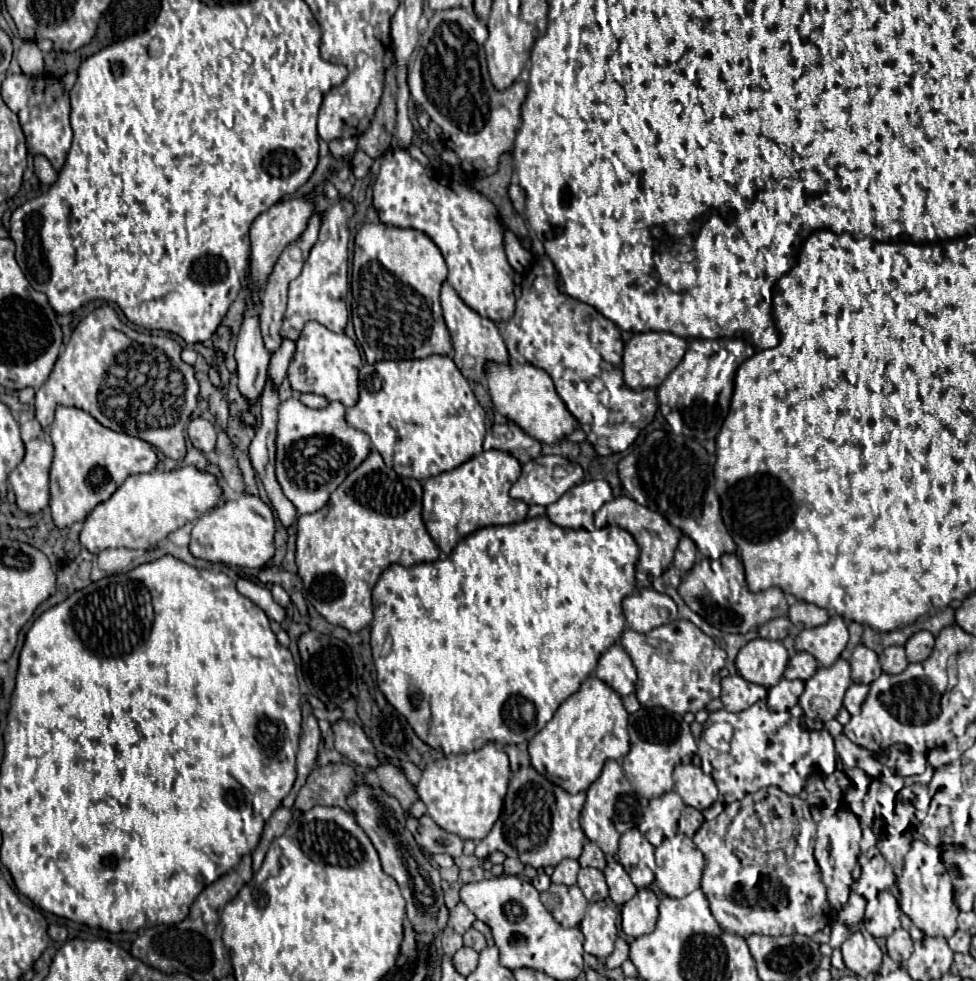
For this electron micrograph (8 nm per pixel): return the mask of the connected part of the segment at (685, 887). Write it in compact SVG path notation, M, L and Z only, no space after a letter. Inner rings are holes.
M677 833L671 839L665 839L657 851L657 871L655 883L669 897L685 897L691 891L699 889L701 873L703 873L703 853L695 847L695 843Z

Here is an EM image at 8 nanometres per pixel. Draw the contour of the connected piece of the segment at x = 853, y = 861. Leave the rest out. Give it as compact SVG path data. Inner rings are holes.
M847 807L837 809L833 815L825 815L817 827L815 837L815 859L821 867L823 883L827 887L827 897L833 909L841 909L849 899L849 885L853 883L851 871L857 865L859 859L859 841L861 841L861 827L859 819L847 811Z

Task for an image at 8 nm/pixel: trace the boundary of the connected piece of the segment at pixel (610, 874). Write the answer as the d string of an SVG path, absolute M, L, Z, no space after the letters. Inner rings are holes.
M609 861L607 867L603 869L603 873L605 873L607 885L609 885L609 897L613 899L613 903L623 905L637 893L637 887L631 883L631 879L621 863Z

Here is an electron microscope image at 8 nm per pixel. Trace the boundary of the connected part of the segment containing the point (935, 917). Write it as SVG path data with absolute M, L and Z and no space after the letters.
M913 841L909 853L905 855L903 873L899 877L899 891L901 891L901 911L911 917L911 921L925 933L925 935L941 935L949 939L957 931L957 915L959 907L953 899L953 885L951 877L945 871L943 877L943 861L941 853L935 847L929 847L925 841Z

